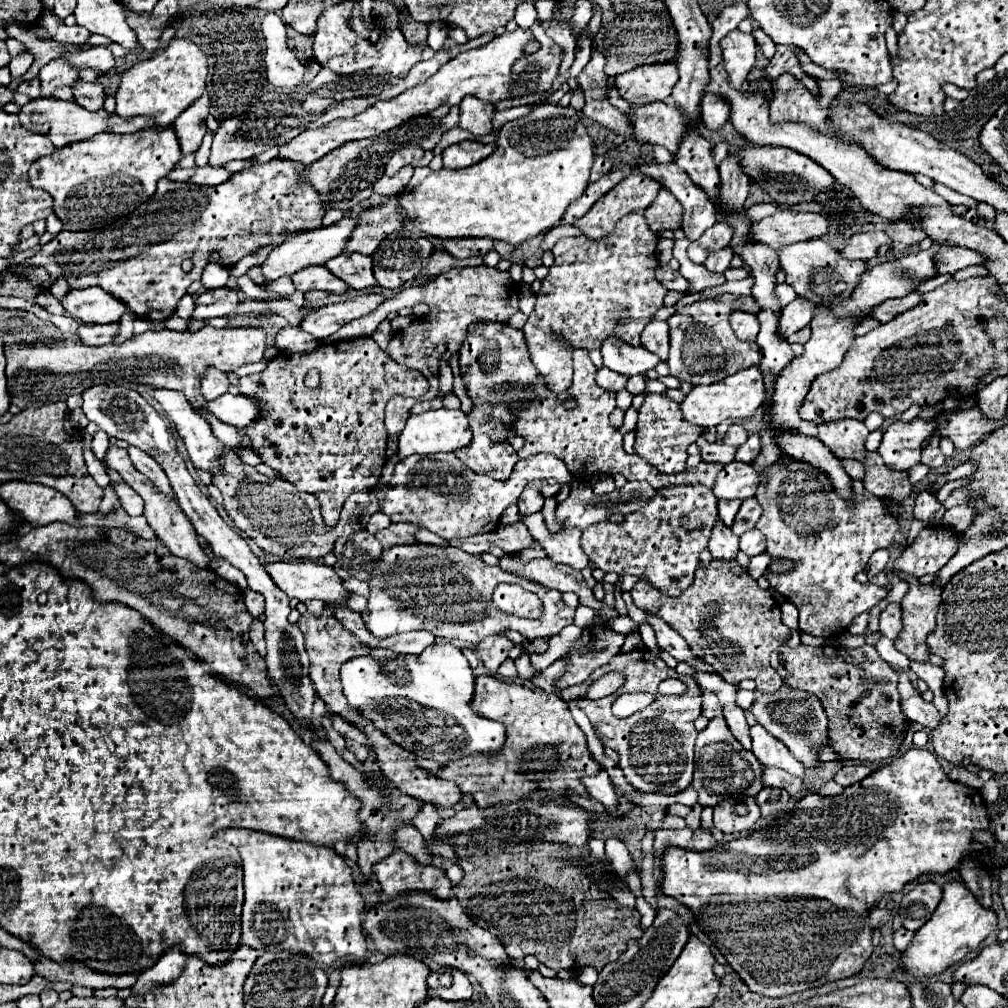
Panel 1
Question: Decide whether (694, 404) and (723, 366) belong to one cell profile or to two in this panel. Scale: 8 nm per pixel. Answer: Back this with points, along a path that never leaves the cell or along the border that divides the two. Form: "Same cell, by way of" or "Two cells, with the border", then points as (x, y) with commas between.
Two cells, with the border (694, 386), (712, 385), (746, 368), (759, 367)

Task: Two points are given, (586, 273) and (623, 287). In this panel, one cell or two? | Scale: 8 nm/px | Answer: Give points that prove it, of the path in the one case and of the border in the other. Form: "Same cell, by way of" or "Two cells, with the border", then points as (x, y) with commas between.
Same cell, by way of (612, 279)

